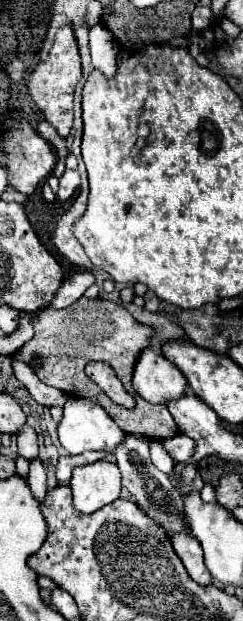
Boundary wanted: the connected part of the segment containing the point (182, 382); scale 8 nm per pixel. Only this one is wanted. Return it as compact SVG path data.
M145 349L135 365L133 387L145 401L159 405L175 401L189 391L185 375L171 361L151 349Z

